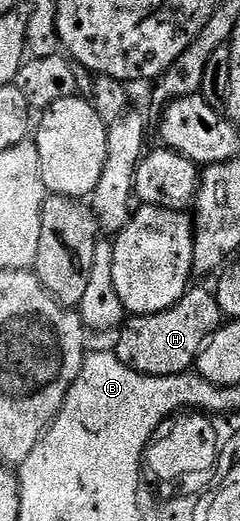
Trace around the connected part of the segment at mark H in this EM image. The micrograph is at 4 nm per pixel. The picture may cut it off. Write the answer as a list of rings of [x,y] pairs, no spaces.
[[[191,287],[168,310],[147,316],[130,316],[117,333],[116,355],[124,366],[145,376],[181,376],[197,365],[200,350],[222,327],[224,317],[217,295]]]

